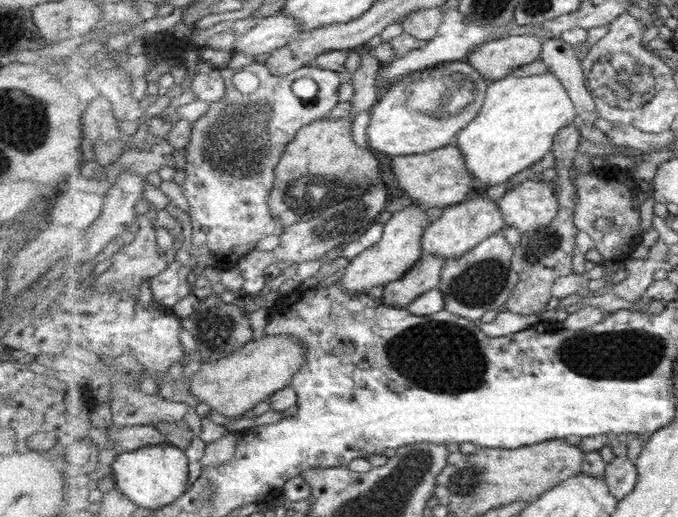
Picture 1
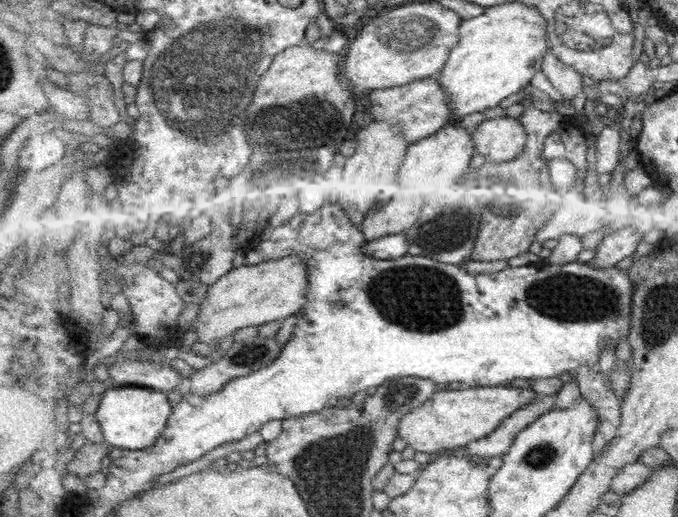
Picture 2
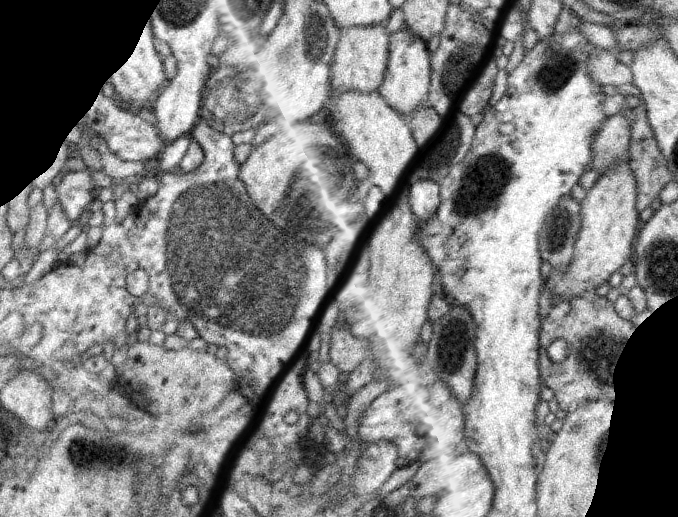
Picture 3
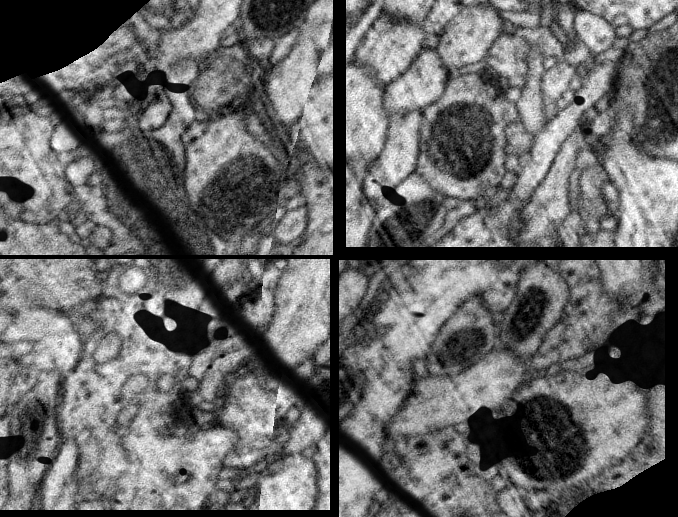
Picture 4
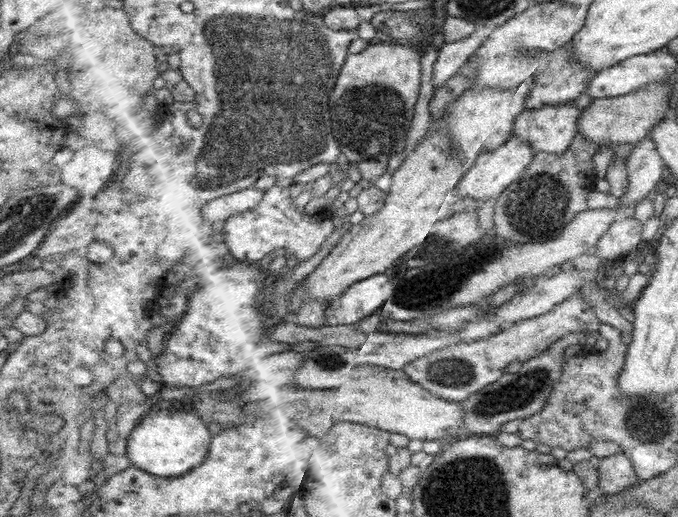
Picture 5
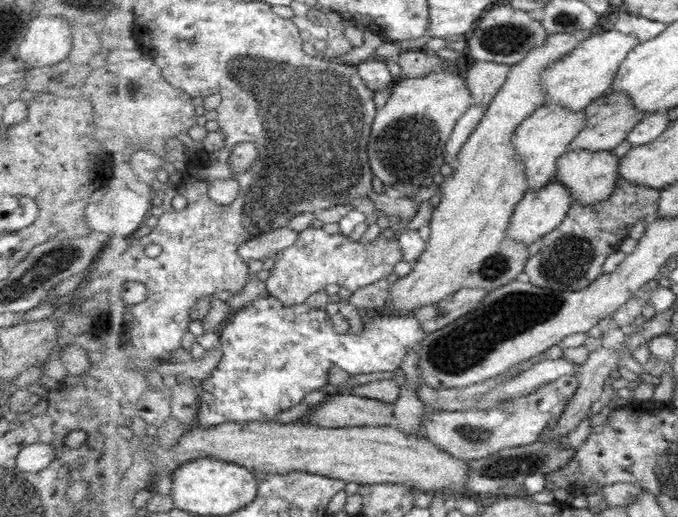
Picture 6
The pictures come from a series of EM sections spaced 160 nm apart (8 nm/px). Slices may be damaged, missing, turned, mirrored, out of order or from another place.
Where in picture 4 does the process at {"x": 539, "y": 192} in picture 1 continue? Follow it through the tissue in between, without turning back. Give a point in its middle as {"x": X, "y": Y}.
{"x": 466, "y": 41}

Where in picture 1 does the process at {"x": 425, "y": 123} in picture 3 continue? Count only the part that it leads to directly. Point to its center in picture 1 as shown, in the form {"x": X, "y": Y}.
{"x": 425, "y": 276}

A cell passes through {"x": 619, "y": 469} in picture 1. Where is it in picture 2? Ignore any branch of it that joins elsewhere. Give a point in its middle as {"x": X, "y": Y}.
{"x": 594, "y": 388}

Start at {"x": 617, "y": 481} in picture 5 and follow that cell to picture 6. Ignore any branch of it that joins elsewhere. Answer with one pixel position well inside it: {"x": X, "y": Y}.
{"x": 647, "y": 515}

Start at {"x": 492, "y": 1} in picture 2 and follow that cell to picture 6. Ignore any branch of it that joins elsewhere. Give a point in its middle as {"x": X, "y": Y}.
{"x": 663, "y": 1}

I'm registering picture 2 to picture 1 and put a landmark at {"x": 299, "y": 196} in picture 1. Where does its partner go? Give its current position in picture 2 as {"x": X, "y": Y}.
{"x": 260, "y": 136}

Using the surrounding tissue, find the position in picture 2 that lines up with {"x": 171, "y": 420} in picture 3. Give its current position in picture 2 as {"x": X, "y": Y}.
{"x": 45, "y": 98}

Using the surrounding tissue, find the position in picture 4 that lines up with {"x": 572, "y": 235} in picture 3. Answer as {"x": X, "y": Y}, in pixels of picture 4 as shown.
{"x": 469, "y": 367}

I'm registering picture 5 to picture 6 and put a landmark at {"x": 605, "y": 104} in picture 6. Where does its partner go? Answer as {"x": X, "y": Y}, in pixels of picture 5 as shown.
{"x": 584, "y": 46}

